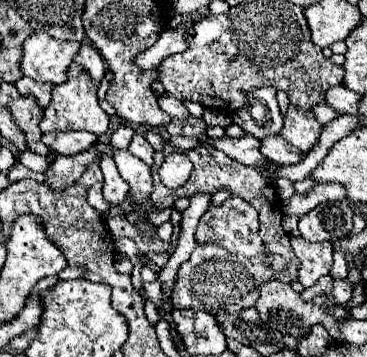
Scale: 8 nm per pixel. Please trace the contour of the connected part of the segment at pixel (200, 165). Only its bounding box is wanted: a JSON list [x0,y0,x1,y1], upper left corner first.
[149,141,299,283]

